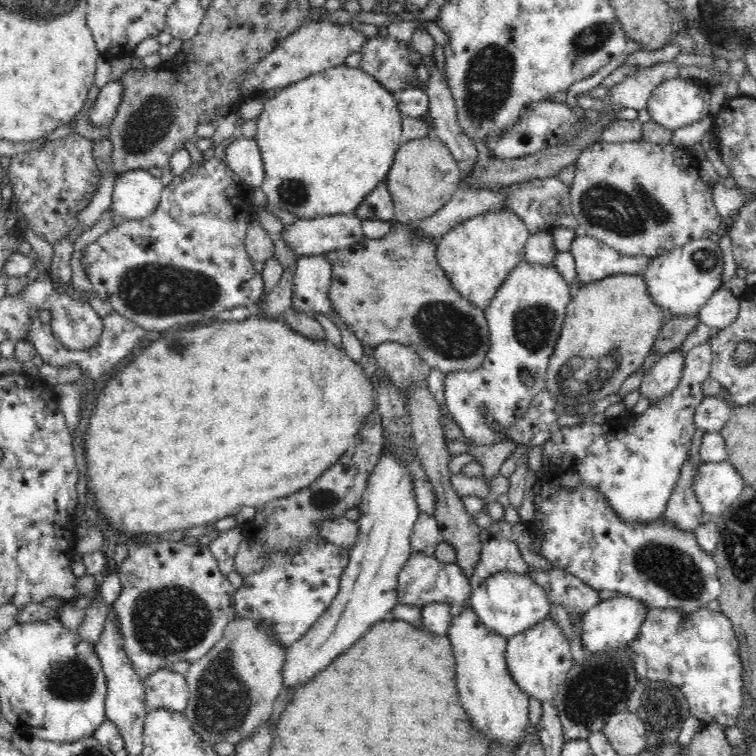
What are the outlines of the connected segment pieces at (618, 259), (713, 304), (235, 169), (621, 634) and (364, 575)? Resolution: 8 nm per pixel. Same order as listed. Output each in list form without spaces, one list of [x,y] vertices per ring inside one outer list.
[[[580,234],[574,237],[569,251],[574,257],[577,279],[582,285],[606,276],[644,274],[652,260],[647,256],[622,254],[594,237]]]
[[[723,286],[707,300],[700,309],[698,317],[710,328],[721,331],[734,322],[739,313],[739,306],[740,298]]]
[[[239,136],[226,148],[225,155],[230,170],[246,184],[246,187],[255,189],[262,186],[265,176],[264,161],[255,138]]]
[[[619,595],[616,598],[601,600],[596,606],[587,610],[581,618],[582,624],[579,625],[578,631],[581,634],[582,646],[586,648],[588,656],[610,652],[614,648],[622,648],[631,643],[638,636],[642,624],[646,622],[648,609],[639,600]]]
[[[384,448],[381,450],[377,465],[374,467],[366,490],[363,492],[361,503],[357,506],[360,512],[358,540],[350,551],[347,567],[341,576],[338,594],[330,606],[320,615],[318,622],[300,640],[287,648],[286,660],[284,660],[284,668],[282,668],[284,687],[290,686],[296,690],[311,681],[341,652],[350,648],[370,627],[389,618],[392,608],[398,603],[397,576],[410,555],[415,552],[411,547],[411,536],[420,512],[414,493],[412,473],[408,470],[410,470],[410,465],[400,455],[390,453]]]

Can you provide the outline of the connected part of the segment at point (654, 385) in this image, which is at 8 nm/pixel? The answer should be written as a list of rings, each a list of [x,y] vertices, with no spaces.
[[[673,351],[650,361],[639,388],[640,395],[654,403],[673,392],[681,380],[686,355]]]

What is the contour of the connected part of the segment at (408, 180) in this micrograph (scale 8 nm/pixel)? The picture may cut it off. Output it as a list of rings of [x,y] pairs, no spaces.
[[[435,135],[409,141],[398,148],[385,183],[393,198],[395,220],[416,225],[450,200],[461,184],[461,170],[448,147]]]

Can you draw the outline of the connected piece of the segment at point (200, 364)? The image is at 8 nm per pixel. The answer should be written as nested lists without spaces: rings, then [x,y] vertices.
[[[251,316],[241,321],[216,320],[196,330],[182,330],[170,338],[158,338],[146,350],[134,356],[120,372],[115,371],[106,379],[104,388],[96,394],[96,404],[90,412],[88,427],[84,430],[82,448],[88,474],[88,506],[98,512],[98,516],[102,516],[108,530],[116,530],[116,535],[120,532],[132,536],[156,536],[175,532],[180,536],[192,526],[205,526],[226,516],[236,516],[244,506],[257,507],[274,498],[308,488],[342,453],[360,441],[357,440],[360,425],[368,420],[368,416],[372,416],[374,408],[379,408],[375,388],[362,365],[353,362],[342,346],[337,348],[327,340],[304,338],[284,322],[276,321],[276,318]]]

